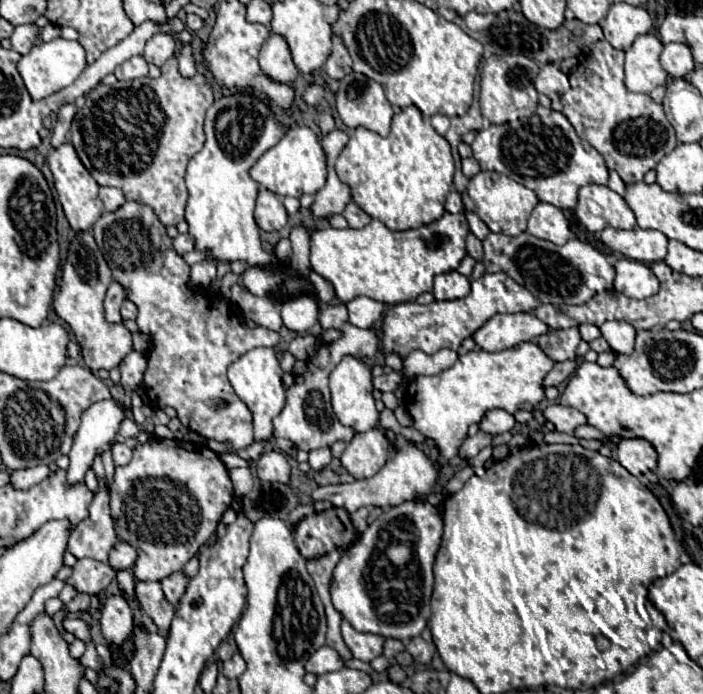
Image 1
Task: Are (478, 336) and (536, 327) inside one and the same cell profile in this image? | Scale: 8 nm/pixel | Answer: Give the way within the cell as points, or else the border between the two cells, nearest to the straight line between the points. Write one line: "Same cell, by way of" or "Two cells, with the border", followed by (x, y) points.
Same cell, by way of (479, 335), (494, 329)

